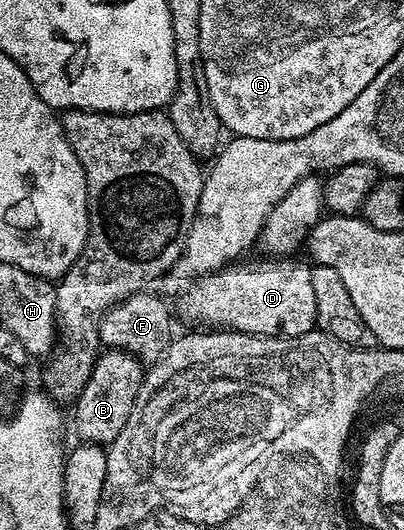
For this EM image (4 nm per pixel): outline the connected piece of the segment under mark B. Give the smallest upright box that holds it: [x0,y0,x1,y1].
[73,348,143,444]

